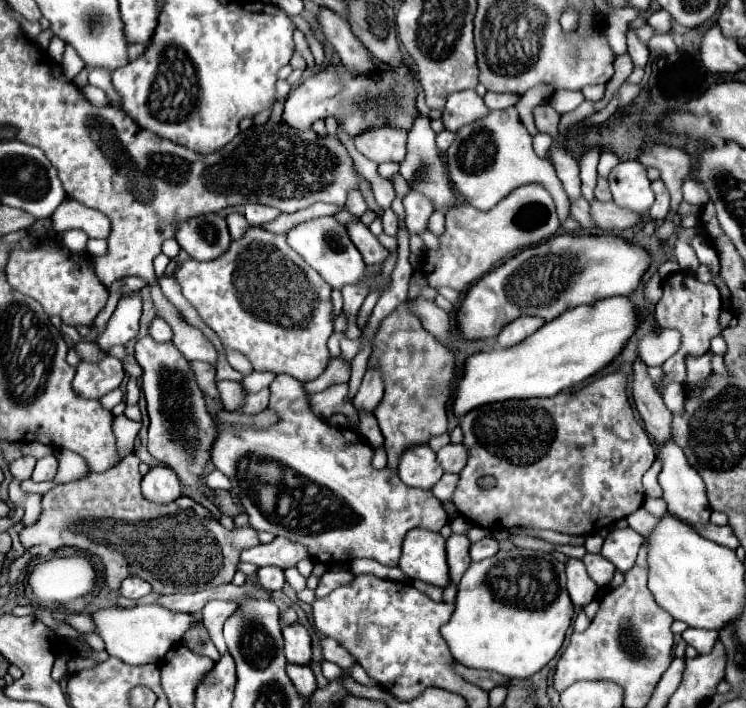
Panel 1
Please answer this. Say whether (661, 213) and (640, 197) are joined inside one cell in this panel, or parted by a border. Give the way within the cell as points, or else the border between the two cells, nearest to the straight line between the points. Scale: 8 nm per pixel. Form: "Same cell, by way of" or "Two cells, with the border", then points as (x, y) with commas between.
Two cells, with the border (647, 215), (655, 200), (654, 191), (651, 187), (652, 182)

